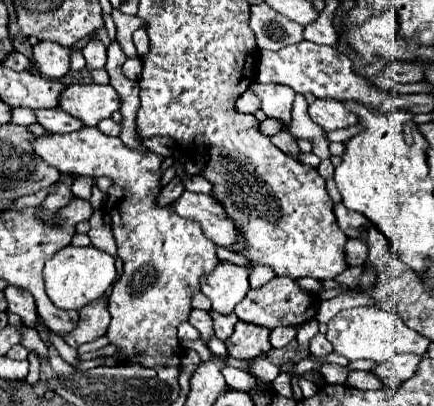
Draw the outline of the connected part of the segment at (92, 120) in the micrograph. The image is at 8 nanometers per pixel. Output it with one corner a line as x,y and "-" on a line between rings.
70,85
62,91
58,107
80,119
86,127
94,127
120,109
120,99
112,85

